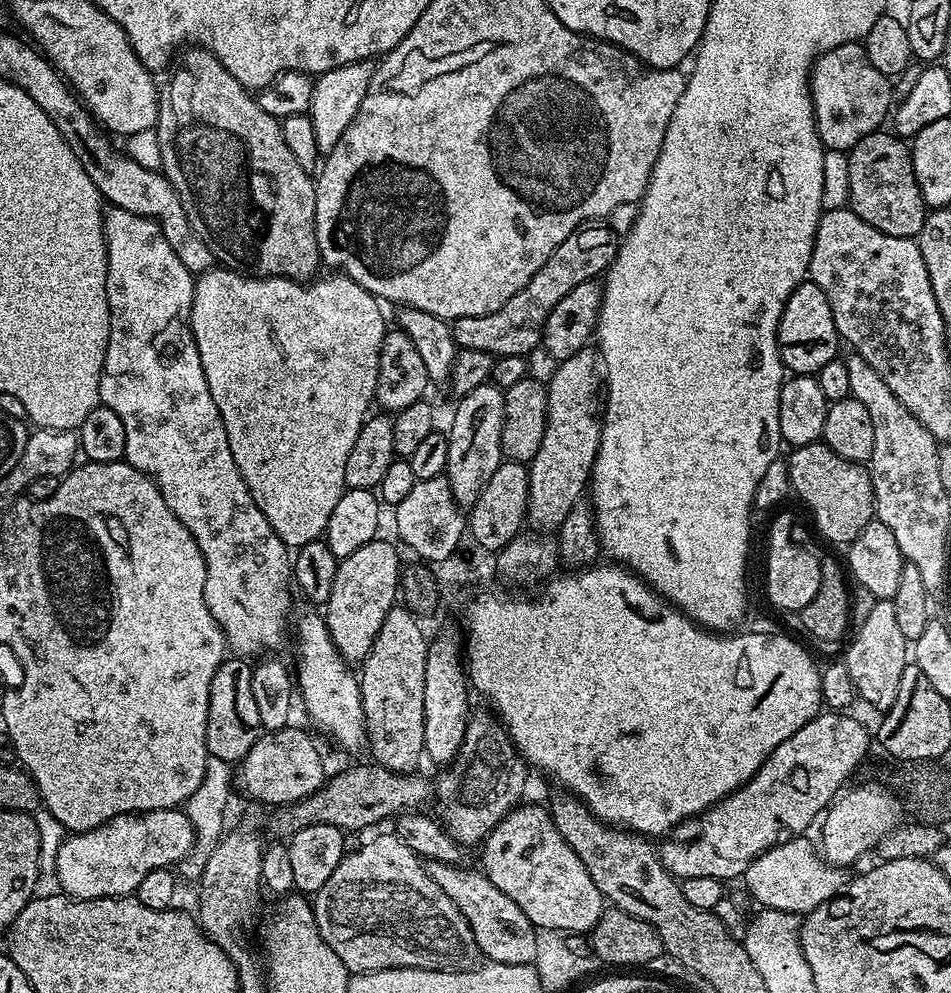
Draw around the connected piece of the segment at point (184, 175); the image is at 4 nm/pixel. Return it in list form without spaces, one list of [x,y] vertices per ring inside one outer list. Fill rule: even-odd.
[[[189,47],[179,60],[171,69],[173,72],[168,80],[168,89],[165,92],[163,89],[155,130],[162,152],[161,169],[174,186],[182,202],[182,210],[186,210],[186,218],[192,231],[198,238],[202,238],[202,242],[206,242],[206,246],[210,246],[217,261],[223,267],[232,269],[233,273],[246,276],[281,276],[289,282],[311,281],[315,277],[312,275],[322,268],[316,237],[316,186],[313,177],[306,170],[302,170],[302,166],[298,166],[298,158],[290,154],[290,146],[286,146],[286,138],[282,138],[281,121],[266,114],[259,99],[249,89],[244,88],[242,82],[238,82],[238,78],[234,78],[234,74],[230,74],[230,70],[226,70],[226,66],[222,66],[222,62],[218,62],[218,58],[214,58],[214,54],[210,54],[205,48]]]

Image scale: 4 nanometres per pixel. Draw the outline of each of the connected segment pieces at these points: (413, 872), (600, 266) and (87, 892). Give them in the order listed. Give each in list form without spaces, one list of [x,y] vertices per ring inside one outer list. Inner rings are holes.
[[[395,834],[376,836],[345,854],[311,905],[322,938],[352,974],[391,968],[467,970],[481,955],[462,911],[430,878],[425,861]]]
[[[607,223],[581,224],[573,230],[570,238],[566,238],[566,242],[562,242],[562,246],[558,246],[558,250],[554,250],[554,254],[550,254],[550,258],[546,258],[542,270],[538,270],[538,274],[534,274],[534,278],[530,278],[530,282],[526,282],[526,286],[518,290],[518,294],[514,294],[506,306],[502,306],[502,310],[494,310],[494,314],[485,316],[451,321],[452,337],[456,340],[457,349],[478,350],[494,358],[527,357],[532,350],[541,347],[544,323],[550,310],[554,310],[554,306],[558,306],[558,302],[562,302],[562,298],[566,298],[574,286],[582,286],[582,282],[596,280],[607,272],[609,264],[616,257],[617,247],[618,236]]]
[[[180,808],[115,816],[94,830],[65,835],[62,846],[58,846],[54,879],[60,883],[59,891],[74,900],[132,896],[150,870],[179,865],[195,838],[190,818]]]

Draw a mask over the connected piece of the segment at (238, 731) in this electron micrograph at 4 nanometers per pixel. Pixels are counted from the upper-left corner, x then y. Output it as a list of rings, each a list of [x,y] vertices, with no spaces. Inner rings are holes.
[[[228,658],[218,666],[214,682],[210,682],[210,706],[206,718],[206,746],[208,755],[235,766],[250,754],[250,746],[262,734],[258,705],[254,702],[252,685],[253,665],[244,658]]]

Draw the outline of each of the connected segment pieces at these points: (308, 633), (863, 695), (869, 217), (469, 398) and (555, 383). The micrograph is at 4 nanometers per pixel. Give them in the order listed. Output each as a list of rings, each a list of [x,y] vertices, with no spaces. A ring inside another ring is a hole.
[[[304,606],[304,609],[300,613],[295,613],[294,616],[294,644],[296,640],[296,652],[300,655],[300,662],[298,664],[298,674],[296,673],[296,684],[298,687],[298,694],[302,696],[304,702],[304,708],[308,711],[308,716],[310,719],[314,720],[337,744],[340,748],[361,748],[363,749],[366,744],[366,733],[364,730],[364,715],[362,714],[362,698],[360,697],[360,681],[358,679],[357,673],[355,671],[350,672],[349,668],[344,661],[339,656],[339,652],[333,646],[332,640],[329,638],[329,630],[324,621],[323,615],[315,607]]]
[[[877,600],[874,610],[860,628],[855,629],[856,637],[848,648],[848,653],[842,656],[846,670],[850,670],[850,678],[856,687],[857,697],[861,701],[873,704],[879,710],[887,710],[898,698],[898,682],[902,682],[902,670],[910,662],[910,641],[902,634],[894,615],[894,602]]]
[[[877,130],[866,134],[847,153],[850,166],[850,198],[852,212],[862,218],[874,230],[890,234],[894,238],[919,237],[926,205],[918,178],[912,165],[912,149],[901,137],[891,131]]]
[[[489,382],[474,386],[470,394],[455,401],[456,413],[452,416],[452,425],[446,429],[448,440],[448,464],[446,475],[450,490],[456,503],[465,510],[470,510],[482,494],[482,486],[490,482],[494,470],[505,459],[502,450],[502,426],[504,425],[504,393],[495,384]]]
[[[585,350],[574,354],[570,358],[559,361],[554,375],[546,381],[548,390],[548,409],[546,410],[546,430],[542,434],[542,446],[538,446],[538,454],[527,465],[530,494],[528,495],[527,523],[533,524],[536,530],[556,530],[560,523],[570,514],[572,507],[585,495],[590,484],[592,467],[598,454],[600,445],[601,417],[598,413],[602,408],[602,396],[596,391],[601,391],[602,376],[596,373],[598,356],[592,350]]]

